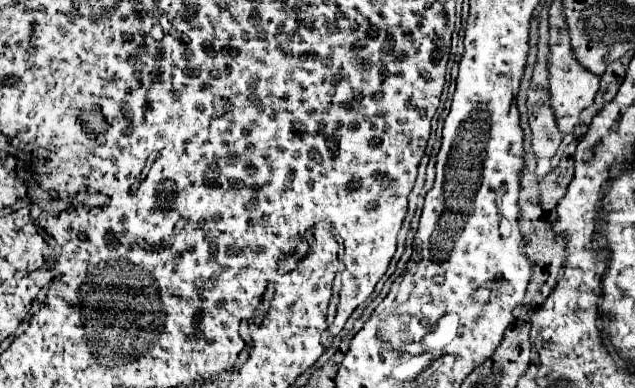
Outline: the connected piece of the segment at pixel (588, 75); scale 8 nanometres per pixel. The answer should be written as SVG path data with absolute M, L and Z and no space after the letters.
M549 71L551 103L561 133L567 135L579 123L579 115L589 107L599 91L599 75L591 71Z

